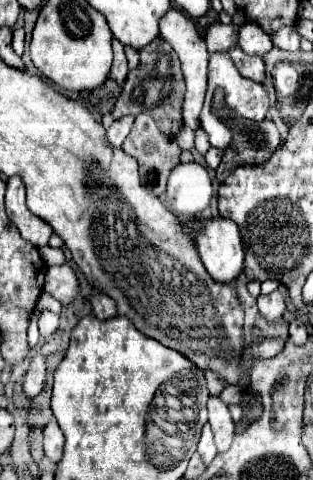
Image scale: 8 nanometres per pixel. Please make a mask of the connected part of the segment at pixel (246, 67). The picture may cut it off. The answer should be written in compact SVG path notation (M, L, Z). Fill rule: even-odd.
M236 46L234 50L230 50L230 58L244 78L250 78L254 82L264 82L264 60L262 60L262 56L248 56Z

